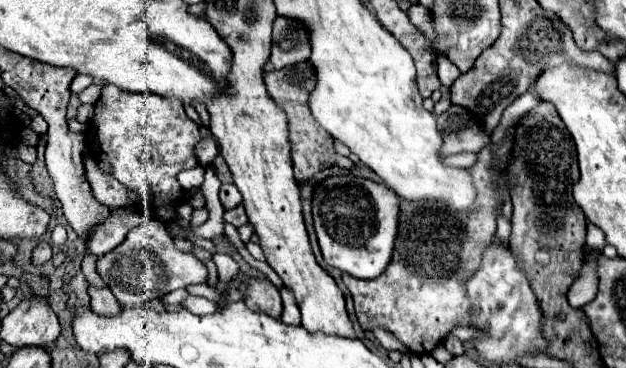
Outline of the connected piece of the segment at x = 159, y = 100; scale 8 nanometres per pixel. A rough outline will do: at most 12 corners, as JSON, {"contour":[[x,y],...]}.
{"contour":[[104,85],[86,151],[176,207],[198,167],[182,101]]}

